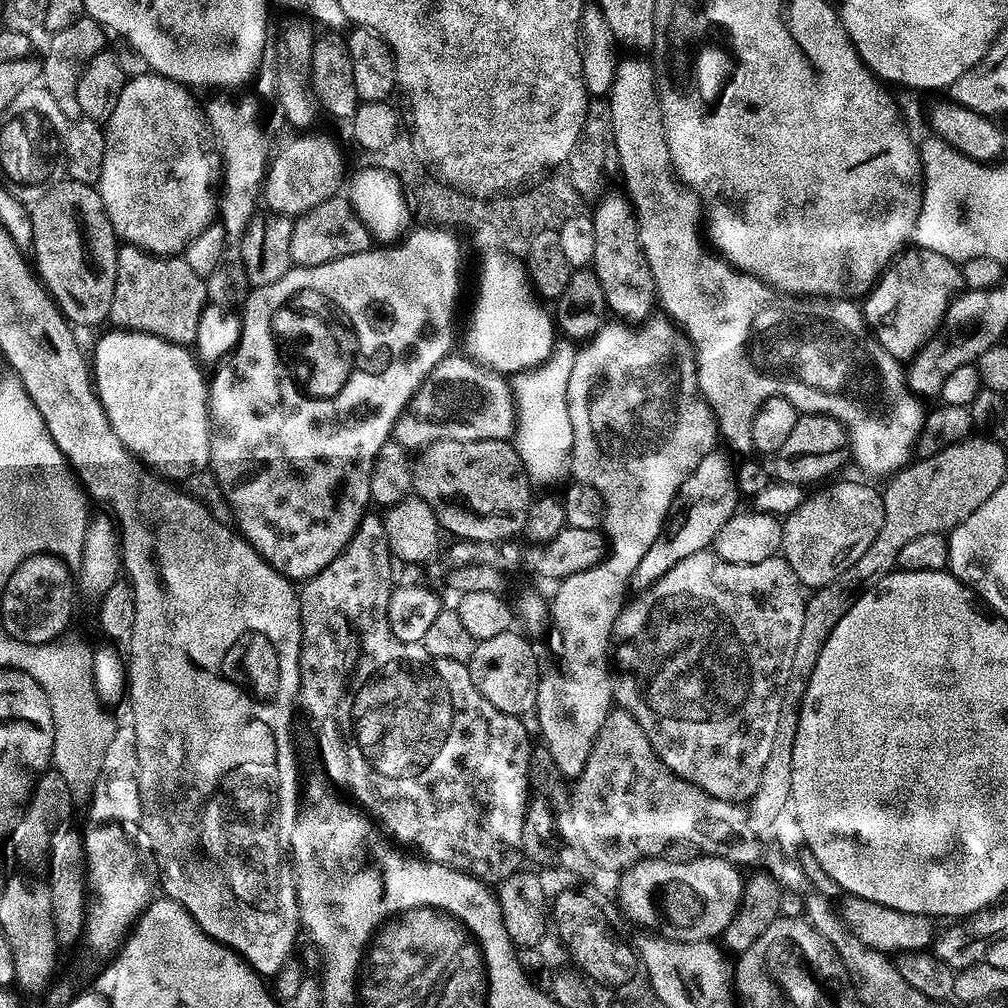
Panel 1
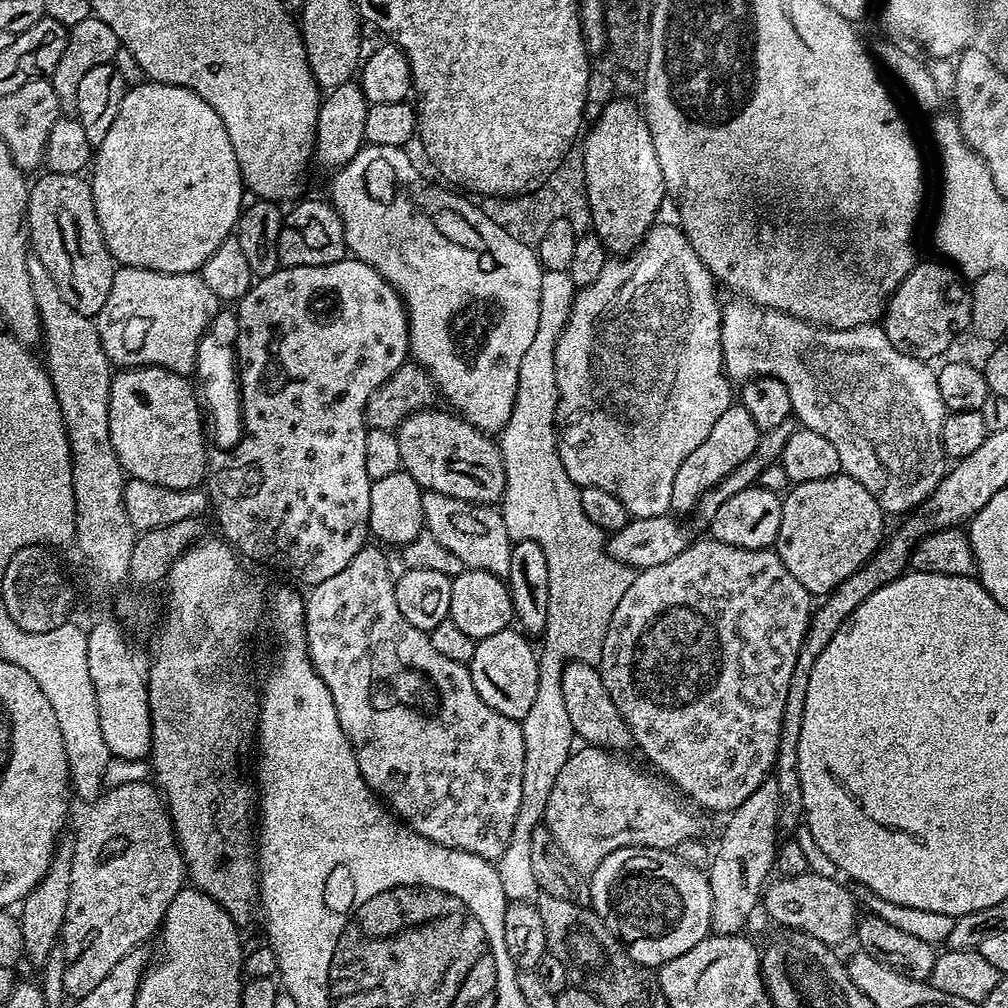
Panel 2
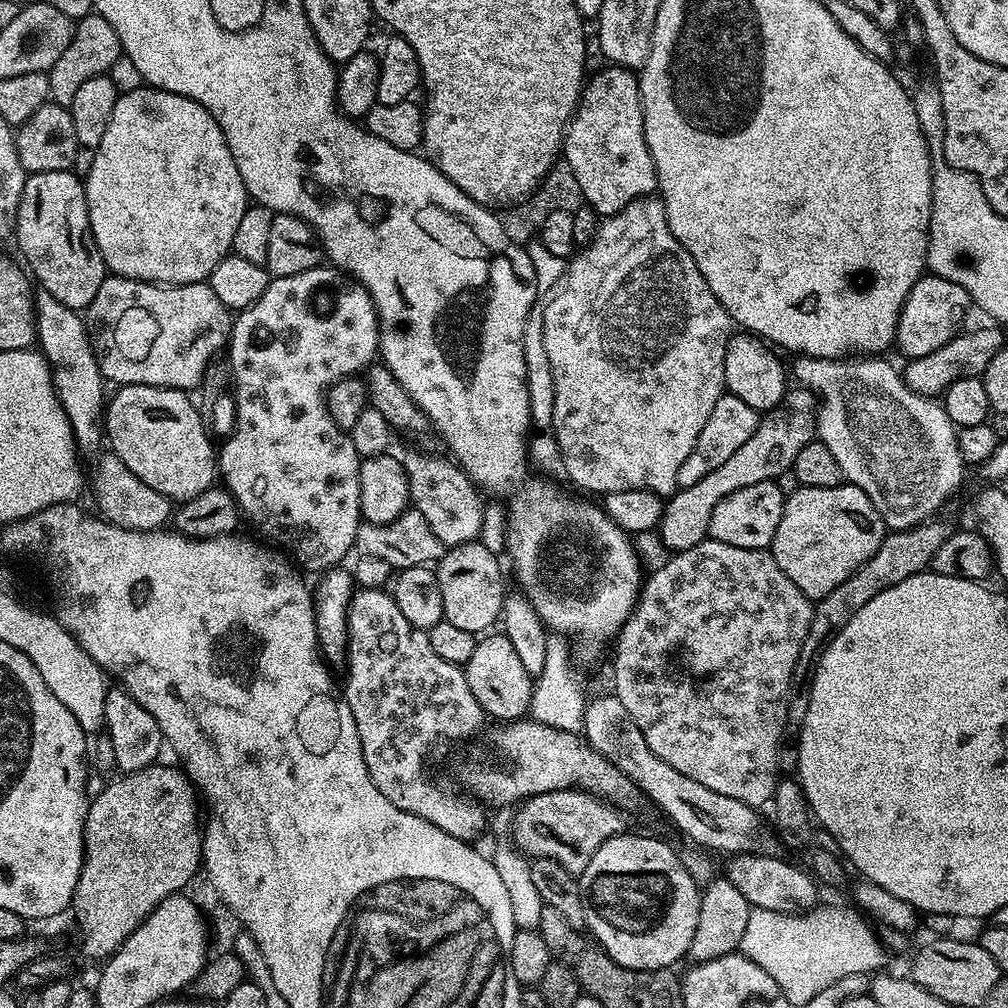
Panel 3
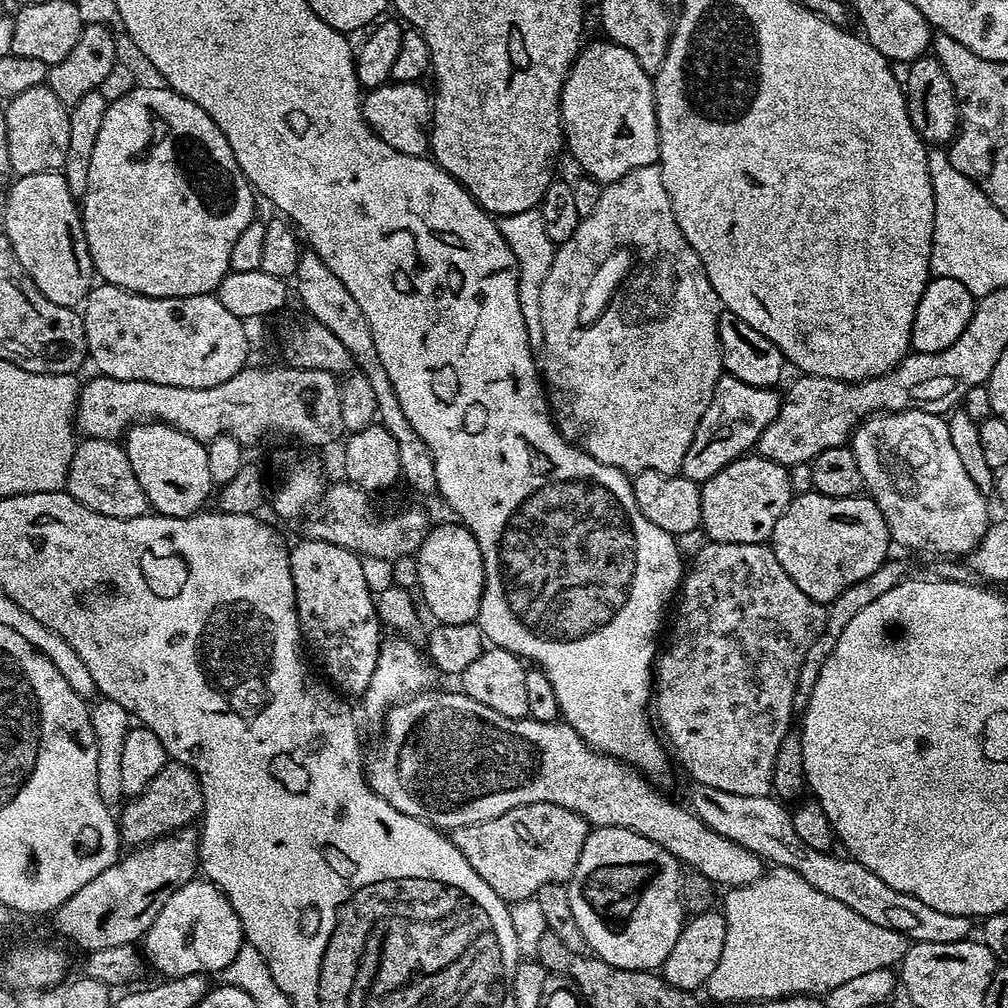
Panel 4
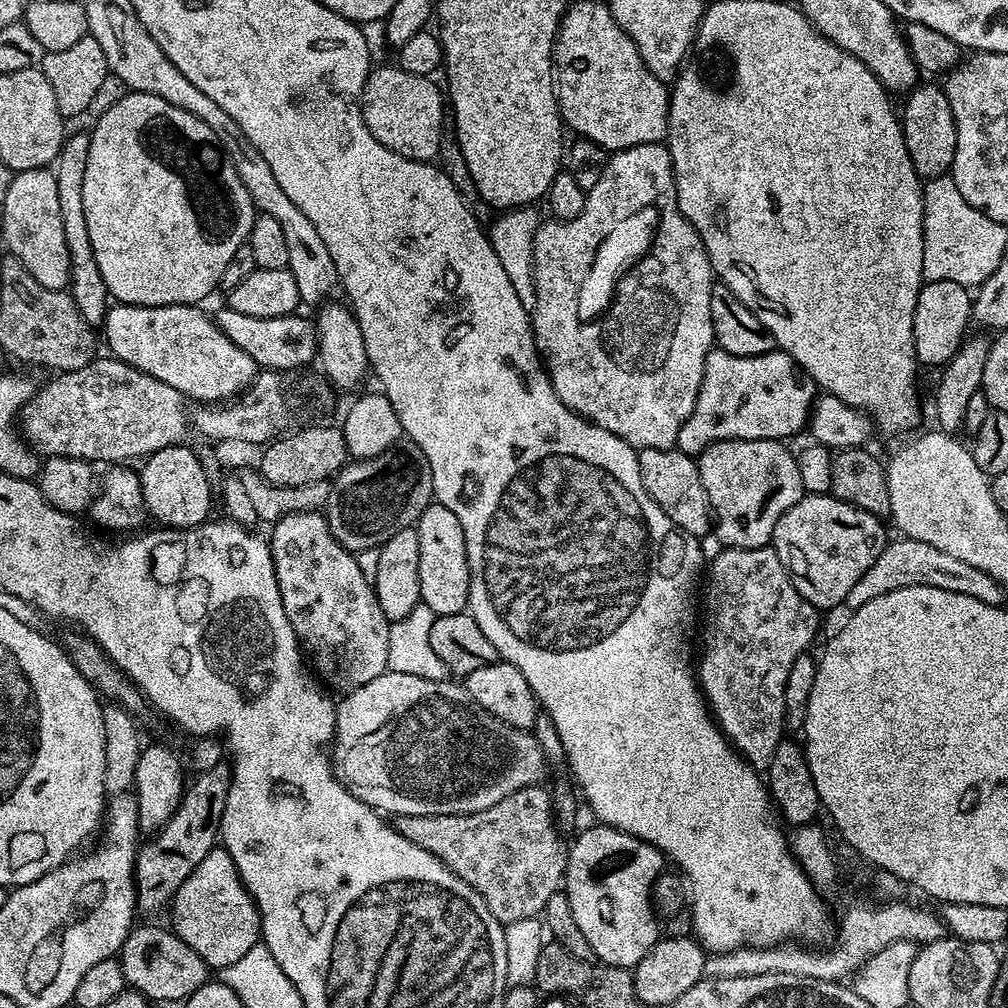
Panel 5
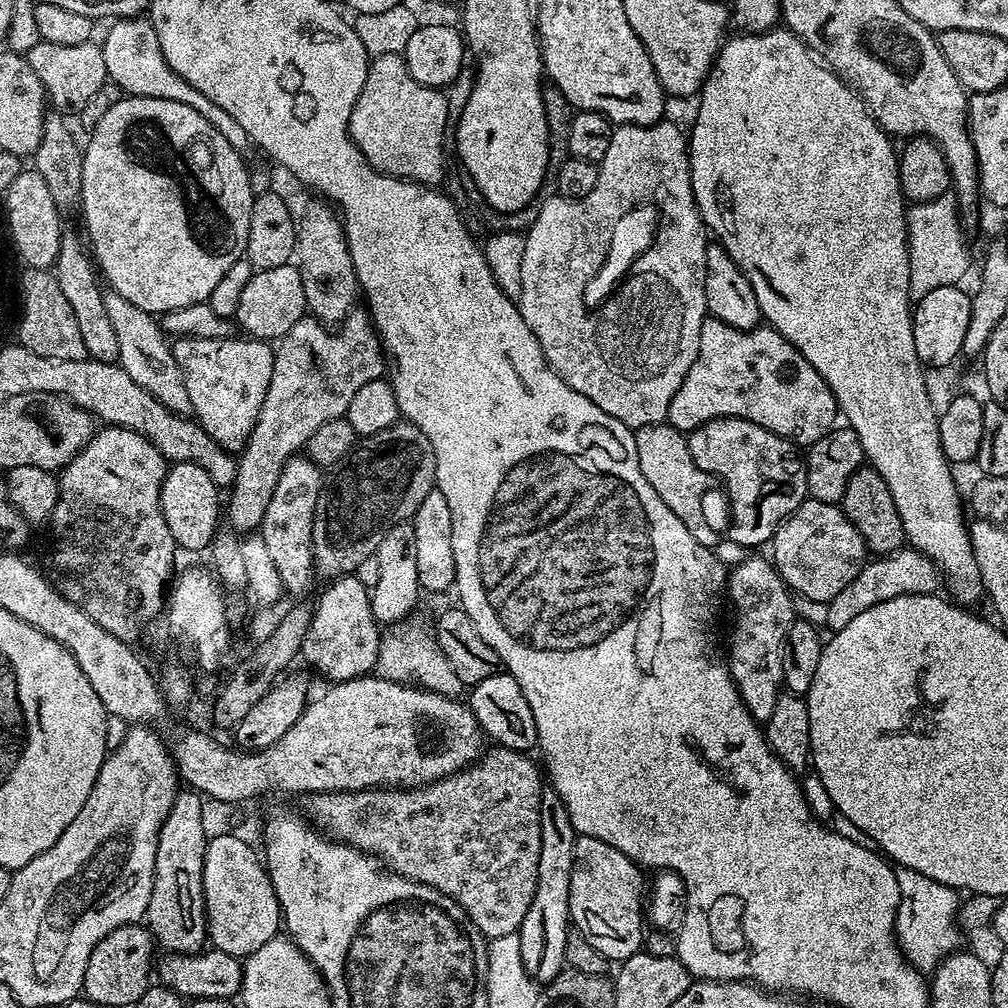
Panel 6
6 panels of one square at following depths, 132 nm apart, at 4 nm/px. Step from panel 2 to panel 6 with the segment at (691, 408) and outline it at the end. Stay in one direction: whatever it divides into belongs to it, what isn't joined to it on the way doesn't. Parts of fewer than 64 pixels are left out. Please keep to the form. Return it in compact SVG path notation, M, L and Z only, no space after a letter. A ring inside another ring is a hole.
M661 122L659 124L647 124L646 126L622 124L613 127L606 154L598 163L600 169L598 186L594 186L594 190L590 190L590 194L586 194L586 198L581 200L567 200L565 196L553 194L542 206L538 218L534 218L534 222L528 225L524 238L524 253L522 254L522 290L520 291L518 307L522 318L526 322L526 326L530 326L534 338L538 338L548 367L553 368L571 388L578 390L578 394L590 398L590 402L594 402L594 406L598 406L598 410L610 414L610 418L618 418L618 422L622 422L633 430L642 426L650 426L651 424L662 424L667 421L668 411L670 410L670 398L674 398L674 394L678 394L678 386L682 386L682 378L686 378L690 366L694 366L694 358L698 354L698 342L702 334L702 326L708 316L708 307L706 306L706 250L710 243L710 236L704 227L704 220L700 216L696 199L692 193L688 141L685 129L682 130L678 125L668 123ZM638 198L654 198L652 202L664 202L666 216L672 216L672 218L678 220L678 226L672 226L672 242L664 242L664 258L642 258L638 264L628 264L626 270L618 276L608 300L600 308L596 308L596 310L582 310L582 304L580 304L582 280L586 280L588 274L594 272L594 268L598 266L598 262L600 262L600 258L604 254L606 242L612 240L612 222L632 202L636 202Z

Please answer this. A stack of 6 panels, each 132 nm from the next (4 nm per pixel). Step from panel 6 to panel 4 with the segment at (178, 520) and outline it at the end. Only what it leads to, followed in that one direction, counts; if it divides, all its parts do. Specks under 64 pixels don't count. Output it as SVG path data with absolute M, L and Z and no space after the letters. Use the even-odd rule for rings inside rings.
M145 422L128 429L122 447L128 453L130 466L153 513L184 518L195 516L207 505L204 503L208 495L213 495L214 485L210 478L208 450L201 441L169 424Z

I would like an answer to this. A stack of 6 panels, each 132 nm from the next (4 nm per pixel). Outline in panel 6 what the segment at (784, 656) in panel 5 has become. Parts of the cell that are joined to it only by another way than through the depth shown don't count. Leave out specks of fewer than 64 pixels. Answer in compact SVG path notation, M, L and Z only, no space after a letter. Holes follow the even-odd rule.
M752 554L726 576L726 600L732 603L732 637L728 640L726 663L728 674L736 685L740 701L757 722L767 722L774 714L784 675L782 646L798 612L792 605L793 593L784 583L771 559Z

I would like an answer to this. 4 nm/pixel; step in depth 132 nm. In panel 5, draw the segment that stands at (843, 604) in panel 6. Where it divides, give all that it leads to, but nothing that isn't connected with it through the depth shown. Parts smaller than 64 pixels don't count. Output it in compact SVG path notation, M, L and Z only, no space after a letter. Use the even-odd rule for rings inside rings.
M892 538L884 545L882 554L878 554L874 566L854 582L846 601L849 609L855 610L866 606L874 598L882 594L890 594L890 590L902 590L902 586L938 586L938 590L954 590L954 594L966 594L966 598L978 598L978 602L986 602L997 606L1005 603L1005 589L1000 587L986 570L978 570L978 566L970 566L943 550L930 546L930 542L918 542L907 538Z

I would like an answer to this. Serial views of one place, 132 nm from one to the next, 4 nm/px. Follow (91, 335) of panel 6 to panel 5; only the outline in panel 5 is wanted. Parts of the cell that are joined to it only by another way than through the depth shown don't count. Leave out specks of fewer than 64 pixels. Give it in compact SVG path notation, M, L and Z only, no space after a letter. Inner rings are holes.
M87 131L76 132L65 139L60 153L54 161L54 171L58 182L58 211L62 214L62 230L66 233L66 250L70 250L70 278L68 288L78 314L92 329L103 325L110 307L110 297L106 282L102 282L102 270L94 258L90 246L90 230L86 230L86 206L82 206L82 182L86 178L86 162L90 159L90 135Z

